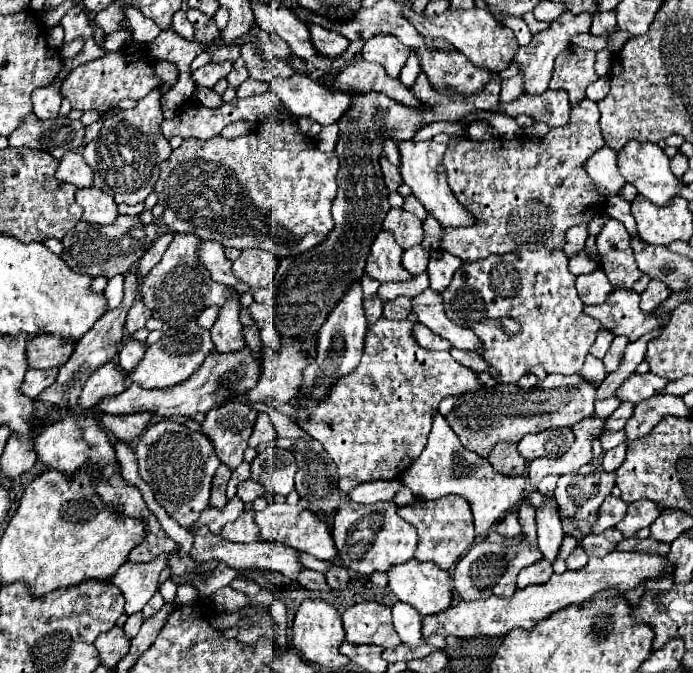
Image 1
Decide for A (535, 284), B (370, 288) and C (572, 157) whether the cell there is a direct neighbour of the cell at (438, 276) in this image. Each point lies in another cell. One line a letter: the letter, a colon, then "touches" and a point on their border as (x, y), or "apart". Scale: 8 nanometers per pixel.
A: touches (451, 279)
B: apart
C: touches (452, 254)

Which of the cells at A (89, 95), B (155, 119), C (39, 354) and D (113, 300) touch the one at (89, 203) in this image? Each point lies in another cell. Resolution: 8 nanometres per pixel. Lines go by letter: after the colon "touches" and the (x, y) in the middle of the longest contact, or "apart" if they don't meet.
A: apart
B: touches (106, 193)
C: apart
D: apart

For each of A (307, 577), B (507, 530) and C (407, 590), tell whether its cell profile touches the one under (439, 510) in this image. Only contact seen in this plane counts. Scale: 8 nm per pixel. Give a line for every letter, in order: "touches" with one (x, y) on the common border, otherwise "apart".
A: apart
B: apart
C: touches (433, 563)

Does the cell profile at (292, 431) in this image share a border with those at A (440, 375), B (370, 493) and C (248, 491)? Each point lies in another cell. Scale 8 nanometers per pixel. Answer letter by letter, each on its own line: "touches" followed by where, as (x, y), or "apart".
A: touches (305, 431)
B: apart
C: apart

